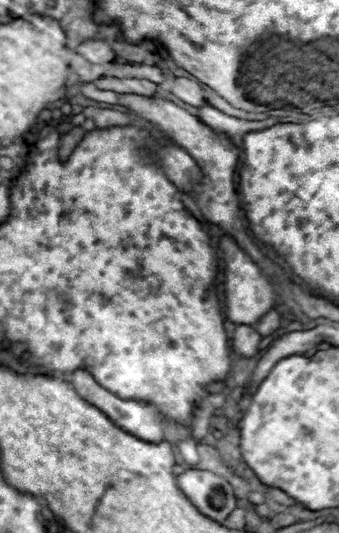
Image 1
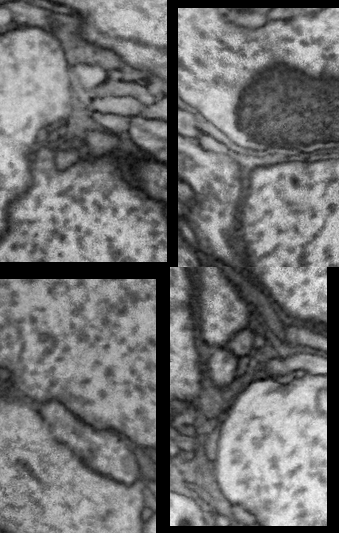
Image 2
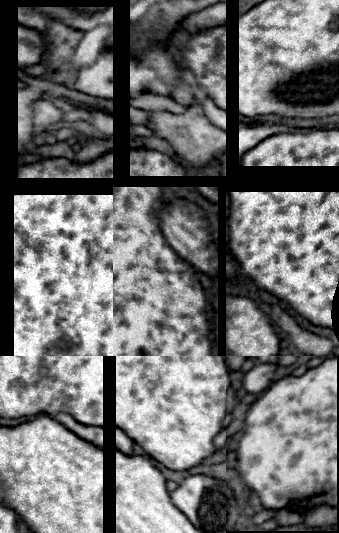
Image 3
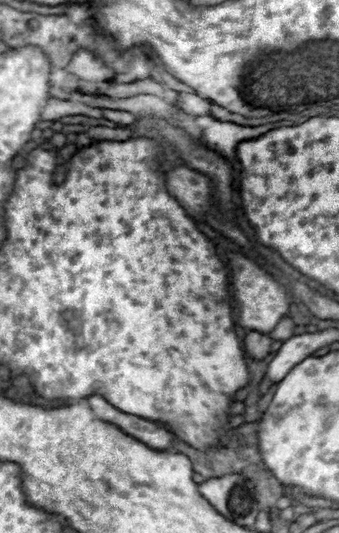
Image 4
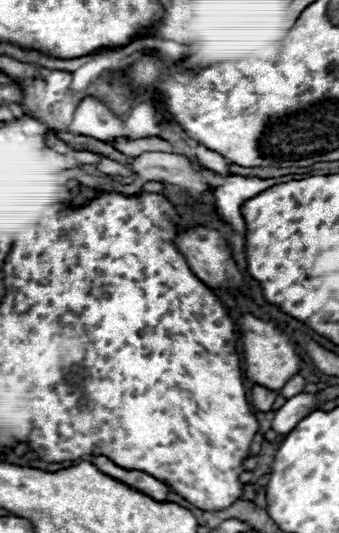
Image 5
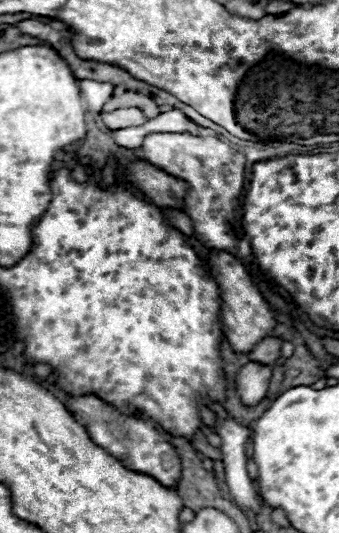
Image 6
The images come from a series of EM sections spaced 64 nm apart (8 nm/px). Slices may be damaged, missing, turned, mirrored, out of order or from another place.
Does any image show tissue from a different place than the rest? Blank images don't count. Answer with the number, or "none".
none

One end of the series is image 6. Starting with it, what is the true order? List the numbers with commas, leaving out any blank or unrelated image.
6, 2, 1, 4, 5, 3

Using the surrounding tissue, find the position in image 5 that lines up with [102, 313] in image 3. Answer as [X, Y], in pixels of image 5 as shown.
[112, 340]

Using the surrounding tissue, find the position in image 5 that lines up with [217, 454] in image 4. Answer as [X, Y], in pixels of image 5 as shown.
[220, 512]

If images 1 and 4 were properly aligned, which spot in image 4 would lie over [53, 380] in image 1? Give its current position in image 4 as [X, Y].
[65, 403]

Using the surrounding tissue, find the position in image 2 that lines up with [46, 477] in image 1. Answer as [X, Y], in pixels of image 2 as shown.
[17, 509]

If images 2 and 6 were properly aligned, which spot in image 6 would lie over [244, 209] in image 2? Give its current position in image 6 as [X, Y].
[249, 204]

